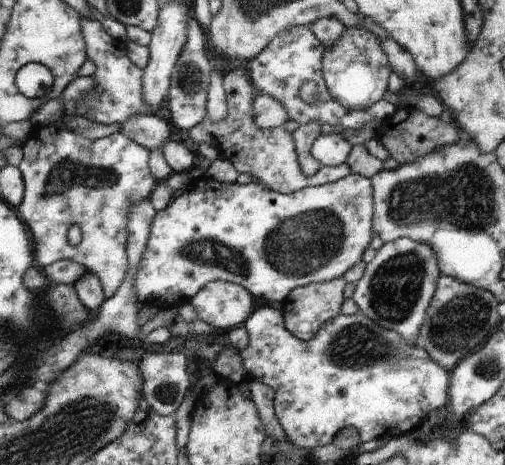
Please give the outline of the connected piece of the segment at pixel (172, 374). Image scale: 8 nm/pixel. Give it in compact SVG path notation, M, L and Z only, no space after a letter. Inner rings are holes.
M180 352L145 354L137 365L142 377L142 393L150 409L160 416L173 416L191 389L187 360Z

